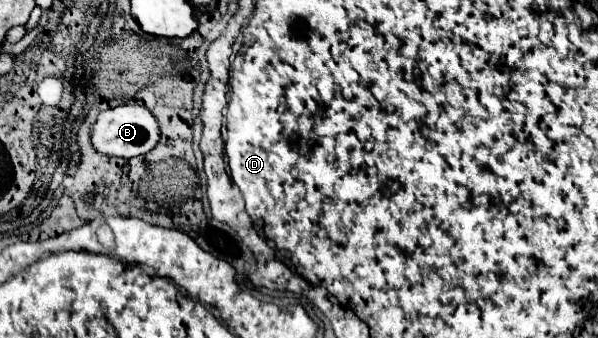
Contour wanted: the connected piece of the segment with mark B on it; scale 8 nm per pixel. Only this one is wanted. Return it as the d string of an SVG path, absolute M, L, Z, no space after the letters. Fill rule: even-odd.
M119 105L103 111L97 117L97 123L93 125L93 133L91 133L93 147L99 153L111 155L111 157L123 157L123 159L149 153L157 145L159 137L161 137L161 131L155 115L143 105Z

